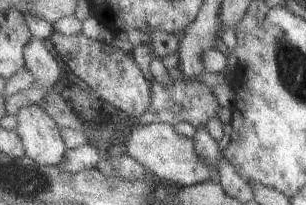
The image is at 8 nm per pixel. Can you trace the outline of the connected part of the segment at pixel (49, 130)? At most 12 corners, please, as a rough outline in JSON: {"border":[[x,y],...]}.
{"border":[[41,107],[16,114],[26,155],[57,165],[68,147],[62,128]]}

